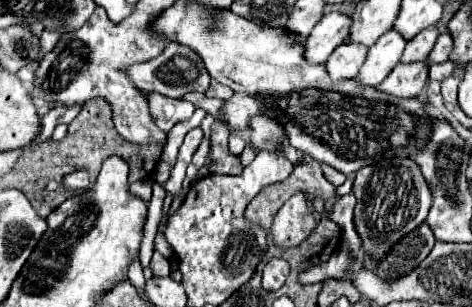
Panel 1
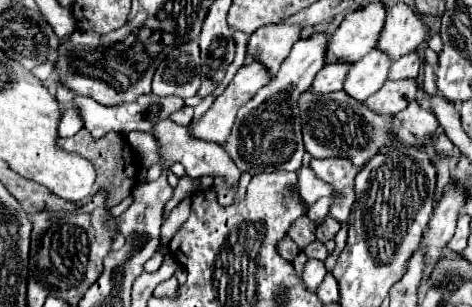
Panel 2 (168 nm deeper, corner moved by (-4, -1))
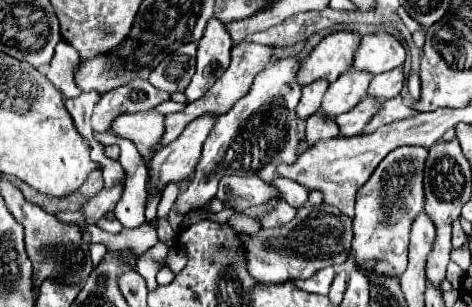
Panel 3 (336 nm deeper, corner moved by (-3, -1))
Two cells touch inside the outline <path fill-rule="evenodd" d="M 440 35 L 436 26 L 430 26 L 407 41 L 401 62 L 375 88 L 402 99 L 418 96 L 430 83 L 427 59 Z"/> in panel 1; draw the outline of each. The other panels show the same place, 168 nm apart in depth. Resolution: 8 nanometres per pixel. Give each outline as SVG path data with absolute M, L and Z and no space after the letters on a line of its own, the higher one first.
M430 26L429 29L416 34L412 40L407 41L407 46L402 53L402 63L427 61L428 55L434 49L440 35L441 32L438 32L436 26Z
M401 61L375 88L385 94L407 99L418 96L427 88L428 83L430 83L429 61L408 64Z

